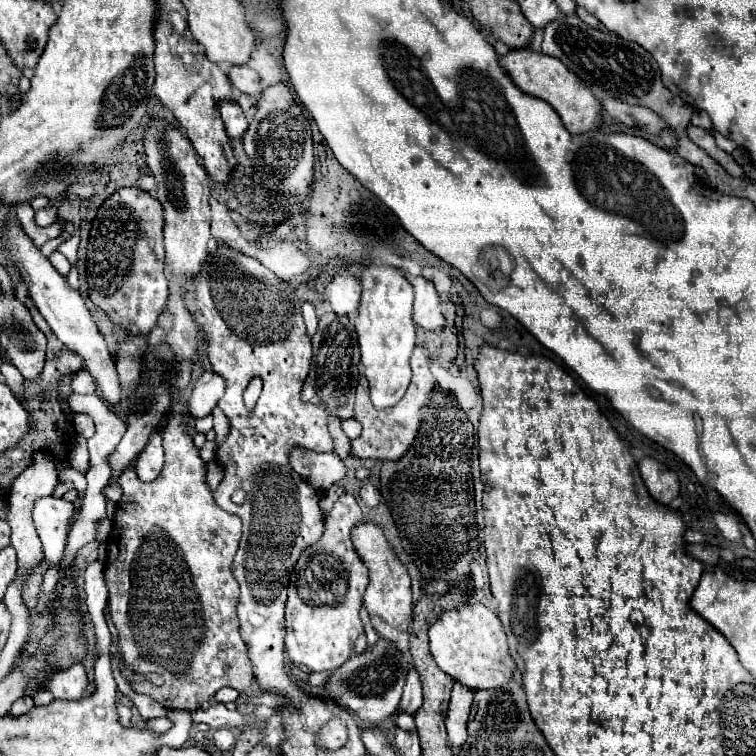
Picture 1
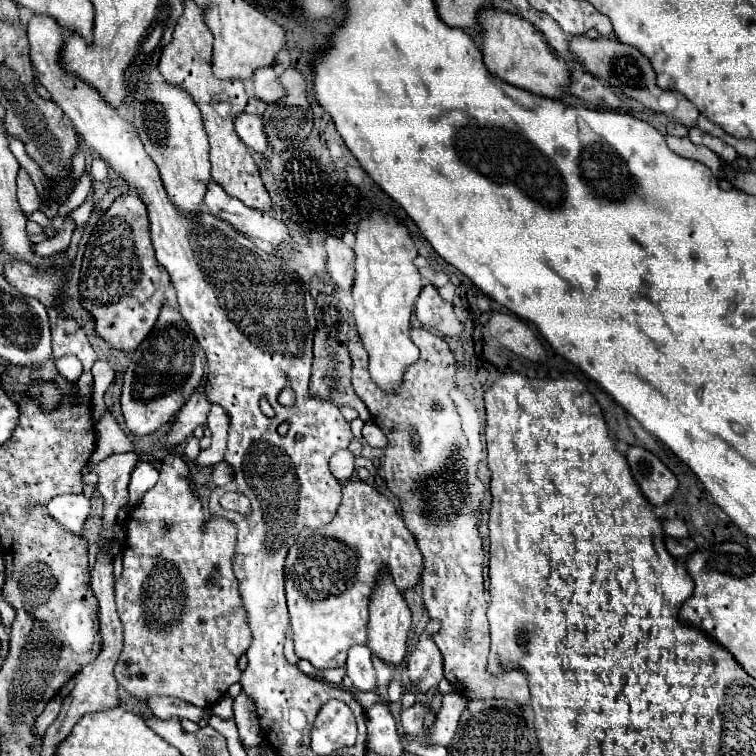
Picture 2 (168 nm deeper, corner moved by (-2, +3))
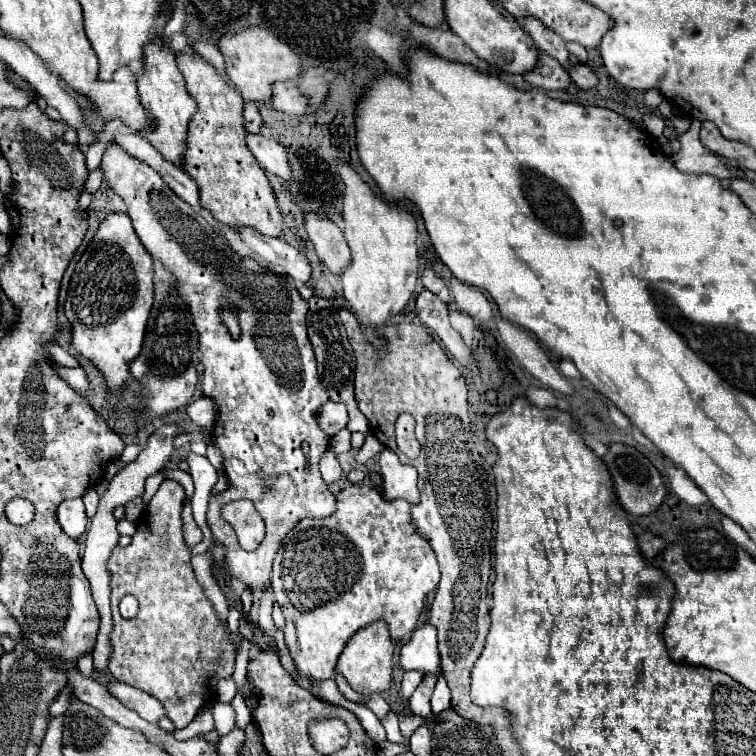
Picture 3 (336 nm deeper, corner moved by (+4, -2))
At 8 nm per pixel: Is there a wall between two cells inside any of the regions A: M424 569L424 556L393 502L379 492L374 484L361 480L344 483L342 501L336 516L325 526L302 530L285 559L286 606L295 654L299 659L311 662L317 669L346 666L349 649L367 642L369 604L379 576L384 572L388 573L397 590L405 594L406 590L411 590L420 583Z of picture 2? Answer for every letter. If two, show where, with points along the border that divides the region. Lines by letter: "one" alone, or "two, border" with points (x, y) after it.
A: one

